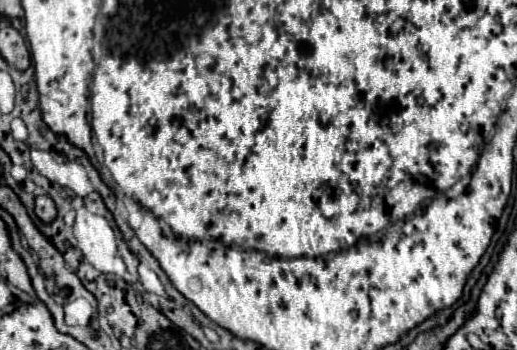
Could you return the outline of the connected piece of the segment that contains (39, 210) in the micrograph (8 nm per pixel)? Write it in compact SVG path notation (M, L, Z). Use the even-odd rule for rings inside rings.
M41 194L35 198L35 214L43 220L43 222L51 222L57 216L55 204L47 194Z

